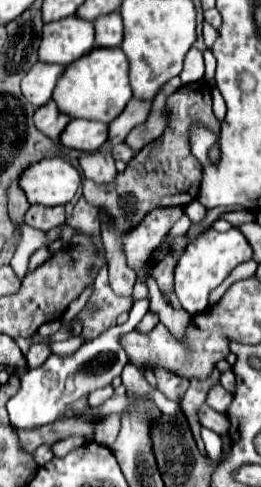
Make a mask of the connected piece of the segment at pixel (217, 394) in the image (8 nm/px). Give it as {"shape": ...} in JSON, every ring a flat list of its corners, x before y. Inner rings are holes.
{"shape":[[215,385,207,397,207,405,219,413,227,413,231,401,233,401,233,395,229,391,225,391,221,385]]}

